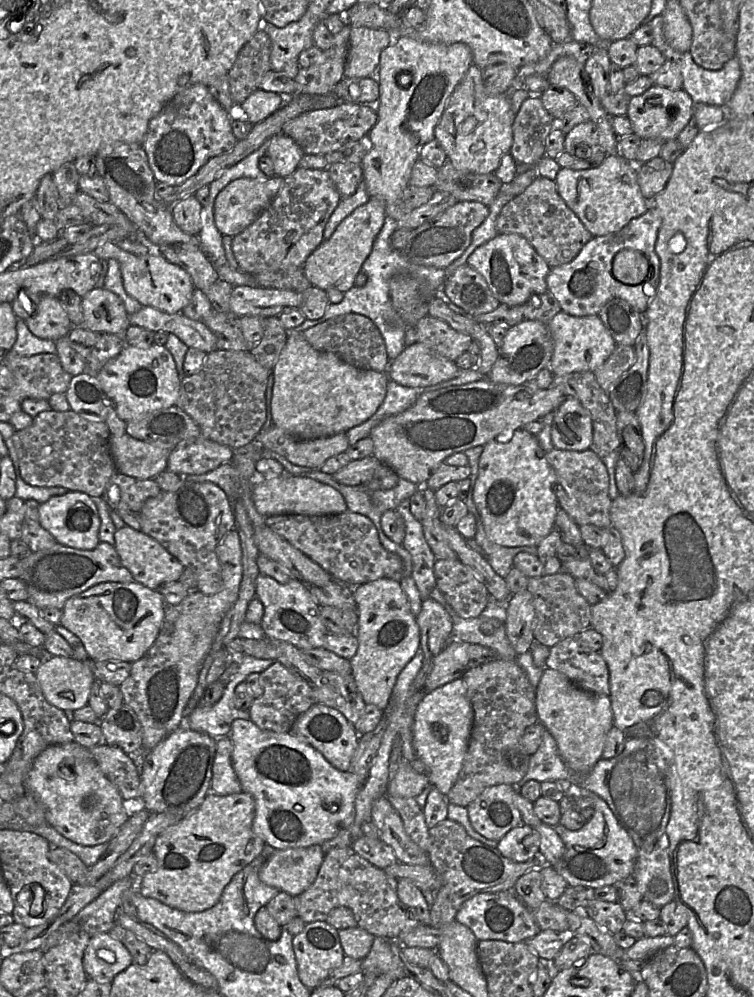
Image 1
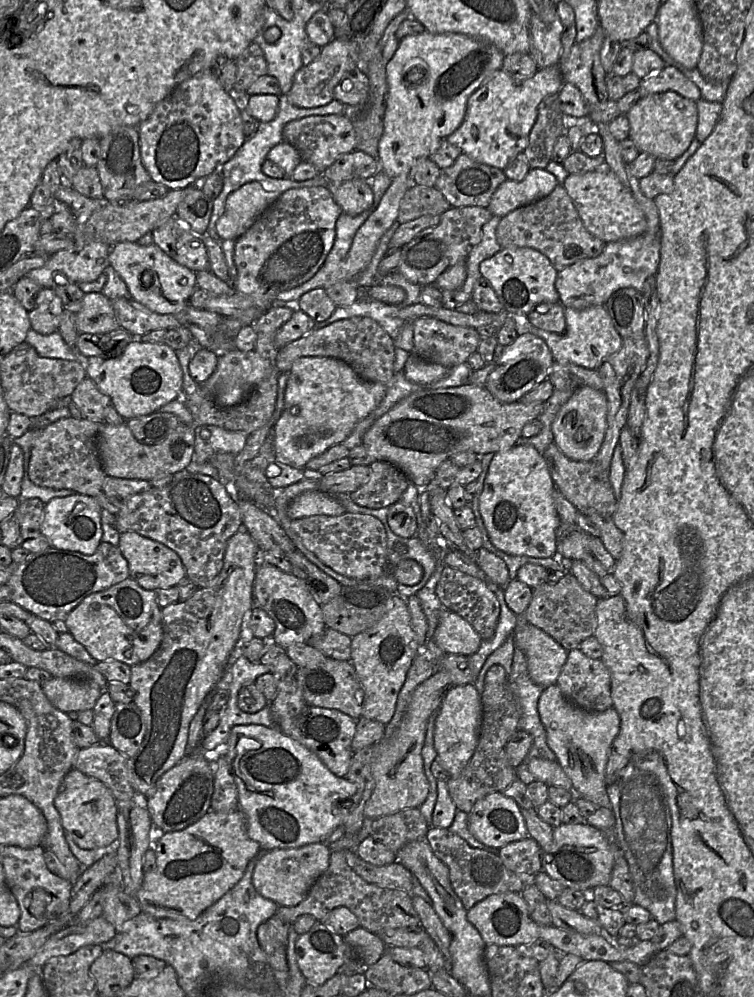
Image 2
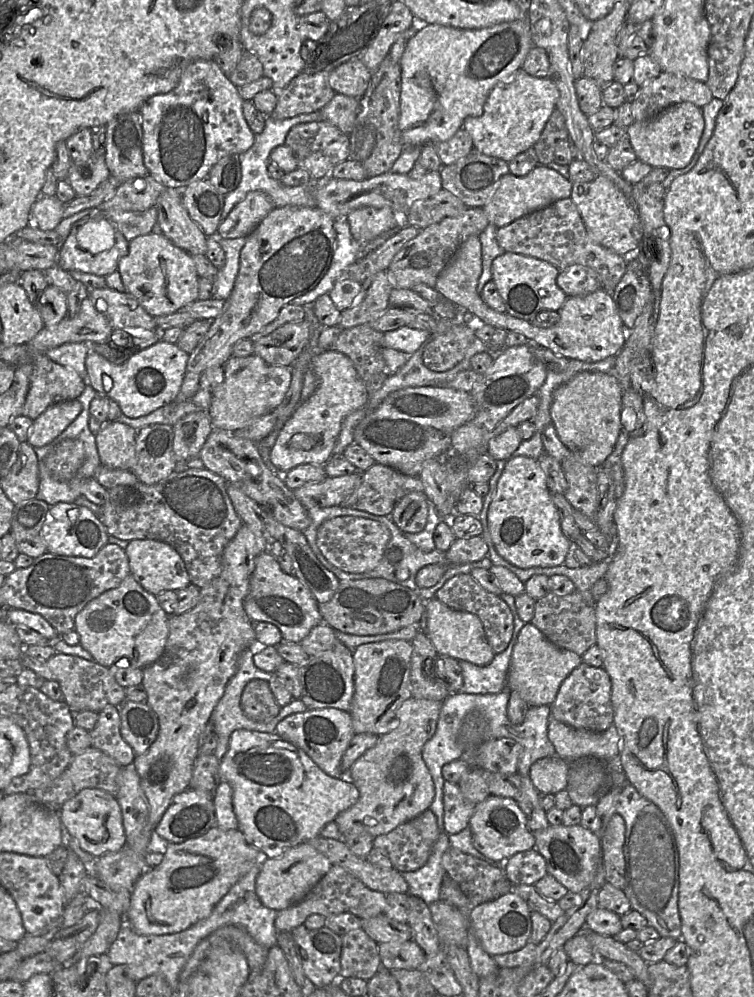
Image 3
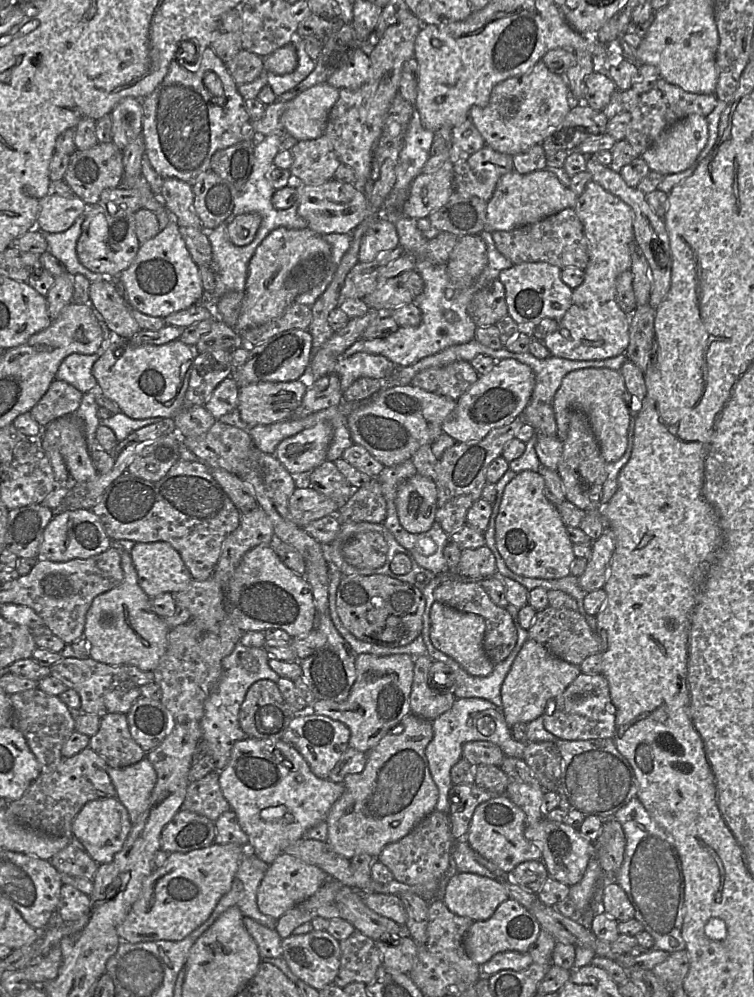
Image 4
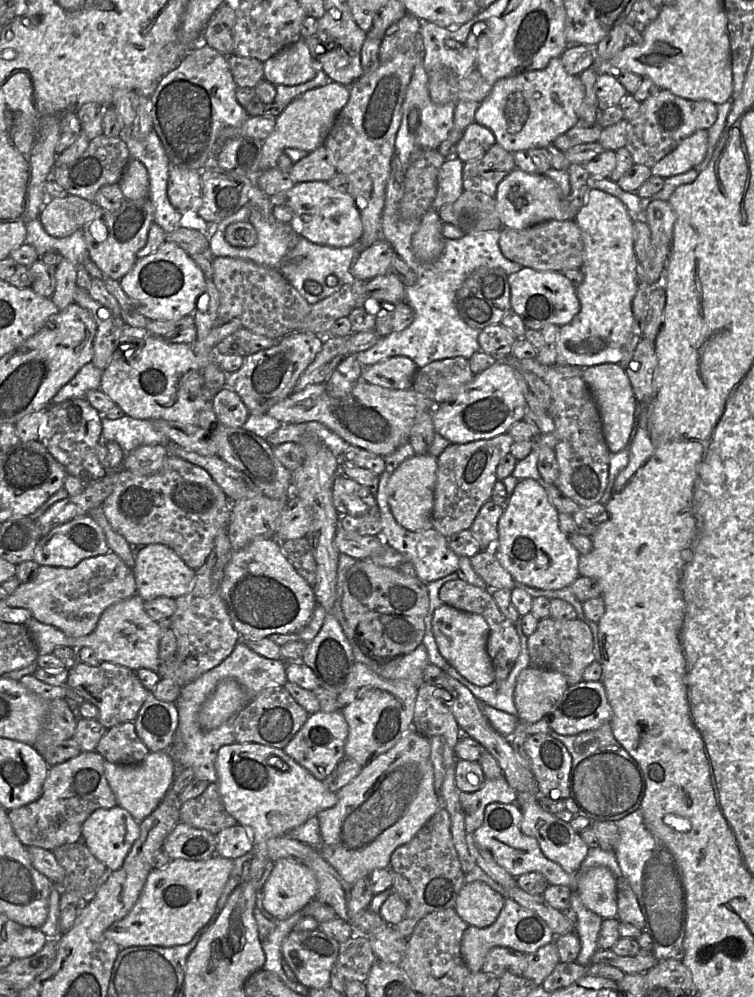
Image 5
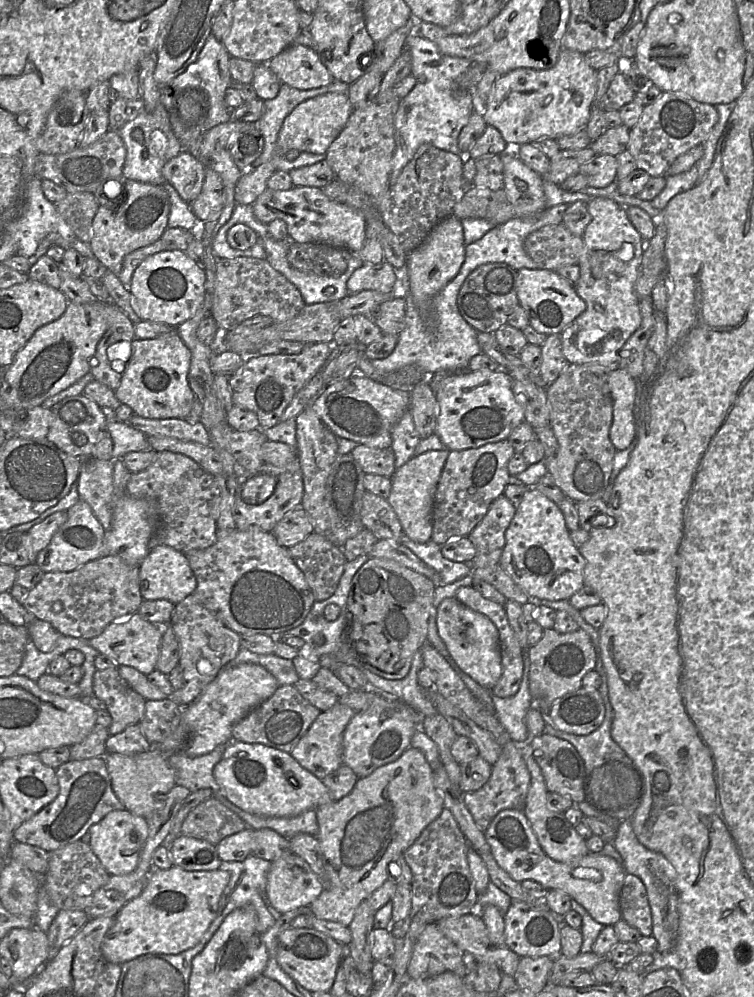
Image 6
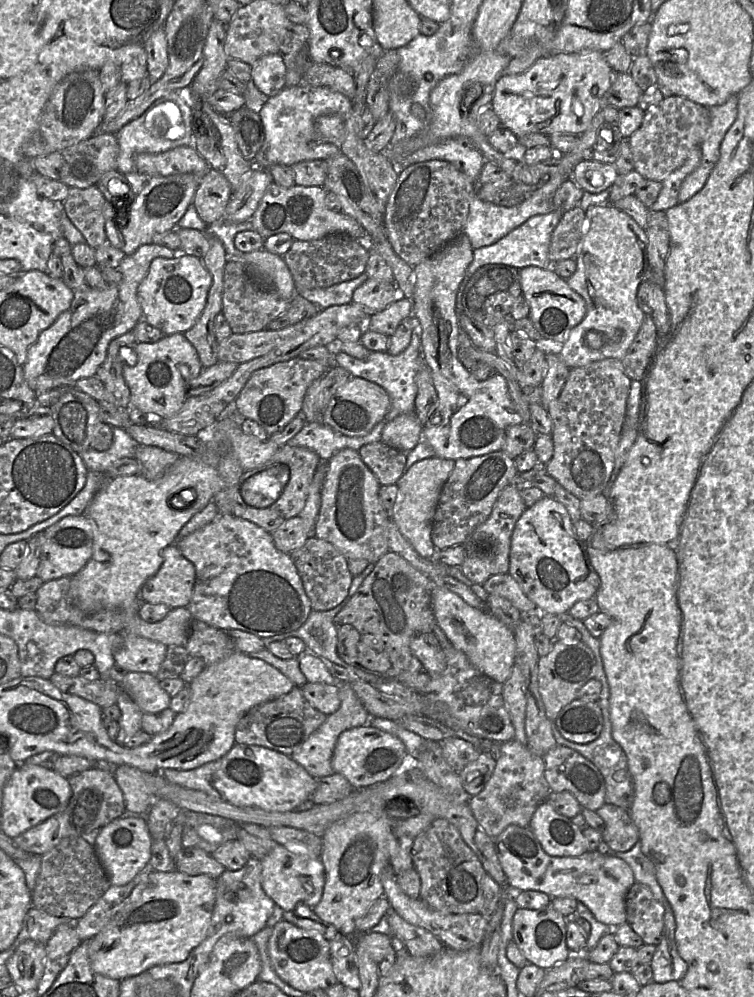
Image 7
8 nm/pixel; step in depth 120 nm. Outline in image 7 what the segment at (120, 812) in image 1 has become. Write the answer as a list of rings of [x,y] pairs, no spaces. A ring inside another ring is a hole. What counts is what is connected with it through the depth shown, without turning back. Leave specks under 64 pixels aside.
[[[124,813],[99,830],[94,848],[110,884],[123,886],[133,880],[150,862],[152,844],[146,821],[140,815]]]

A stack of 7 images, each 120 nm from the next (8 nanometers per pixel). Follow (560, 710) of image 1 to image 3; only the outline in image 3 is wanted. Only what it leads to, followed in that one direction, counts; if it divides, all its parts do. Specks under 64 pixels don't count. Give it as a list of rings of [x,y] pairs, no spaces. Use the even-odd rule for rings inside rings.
[[[550,714],[548,738],[556,755],[569,763],[587,757],[604,761],[620,759],[620,735],[615,724],[603,732],[590,732],[573,728]]]

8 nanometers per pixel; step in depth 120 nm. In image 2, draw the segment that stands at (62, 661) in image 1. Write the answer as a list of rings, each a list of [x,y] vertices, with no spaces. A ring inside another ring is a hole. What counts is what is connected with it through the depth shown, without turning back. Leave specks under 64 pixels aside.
[[[52,677],[40,684],[50,703],[65,713],[92,710],[103,691],[87,680]]]

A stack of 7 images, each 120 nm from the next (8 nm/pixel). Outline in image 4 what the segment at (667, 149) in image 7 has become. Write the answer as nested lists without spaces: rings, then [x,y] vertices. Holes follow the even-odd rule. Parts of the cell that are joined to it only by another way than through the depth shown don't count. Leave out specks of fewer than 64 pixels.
[[[660,77],[650,91],[639,96],[637,106],[631,111],[625,139],[640,157],[672,124],[691,114],[707,117],[715,109],[717,101],[715,94],[687,92]]]

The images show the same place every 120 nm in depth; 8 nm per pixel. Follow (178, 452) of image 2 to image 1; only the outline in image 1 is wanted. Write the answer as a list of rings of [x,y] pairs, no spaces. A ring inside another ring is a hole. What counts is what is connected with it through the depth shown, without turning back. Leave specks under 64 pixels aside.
[[[124,433],[111,435],[110,452],[117,472],[137,479],[155,479],[167,468],[175,444],[145,442]]]

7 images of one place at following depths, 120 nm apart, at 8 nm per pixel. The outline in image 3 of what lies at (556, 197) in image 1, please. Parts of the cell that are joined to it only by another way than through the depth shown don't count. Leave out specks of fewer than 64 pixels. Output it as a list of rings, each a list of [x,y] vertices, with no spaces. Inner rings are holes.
[[[570,197],[557,200],[542,209],[526,214],[505,226],[497,228],[496,237],[498,244],[505,251],[545,260],[555,265],[559,270],[574,264],[591,268],[598,275],[602,288],[611,295],[627,270],[627,262],[623,256],[596,243],[590,237],[580,213]]]

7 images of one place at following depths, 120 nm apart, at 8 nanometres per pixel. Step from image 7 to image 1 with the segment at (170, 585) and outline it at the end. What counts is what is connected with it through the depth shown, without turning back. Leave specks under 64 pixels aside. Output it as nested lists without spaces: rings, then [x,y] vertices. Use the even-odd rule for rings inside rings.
[[[130,526],[116,529],[113,546],[121,563],[131,573],[133,581],[150,589],[158,590],[164,584],[178,581],[183,572],[183,565],[159,542]]]

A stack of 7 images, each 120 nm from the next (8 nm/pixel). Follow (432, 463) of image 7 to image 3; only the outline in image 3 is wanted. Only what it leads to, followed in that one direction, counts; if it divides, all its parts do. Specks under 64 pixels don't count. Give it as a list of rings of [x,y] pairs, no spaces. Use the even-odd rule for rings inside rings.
[[[410,492],[396,501],[389,518],[401,532],[419,533],[427,524],[429,506],[423,492]]]

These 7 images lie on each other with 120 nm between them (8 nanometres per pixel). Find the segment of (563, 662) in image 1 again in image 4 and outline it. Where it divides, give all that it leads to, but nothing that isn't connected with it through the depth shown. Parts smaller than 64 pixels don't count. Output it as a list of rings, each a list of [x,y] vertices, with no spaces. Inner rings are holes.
[[[581,672],[564,692],[550,703],[543,718],[545,728],[562,740],[614,739],[616,712],[607,678],[603,673]]]

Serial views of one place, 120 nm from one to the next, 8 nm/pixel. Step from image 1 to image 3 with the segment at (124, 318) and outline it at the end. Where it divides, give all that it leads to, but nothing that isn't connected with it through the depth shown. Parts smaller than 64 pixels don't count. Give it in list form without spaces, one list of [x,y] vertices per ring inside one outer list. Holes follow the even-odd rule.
[[[88,296],[82,301],[80,310],[74,317],[66,317],[54,326],[44,327],[27,345],[46,353],[49,349],[66,343],[103,342],[112,331],[105,315]]]

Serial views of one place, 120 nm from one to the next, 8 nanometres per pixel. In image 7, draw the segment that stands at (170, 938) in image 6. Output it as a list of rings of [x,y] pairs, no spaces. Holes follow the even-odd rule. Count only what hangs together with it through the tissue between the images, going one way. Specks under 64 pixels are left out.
[[[177,870],[154,871],[137,900],[127,904],[92,939],[89,960],[92,970],[122,981],[149,968],[179,963],[206,937],[211,924],[217,881],[208,875],[190,876]]]

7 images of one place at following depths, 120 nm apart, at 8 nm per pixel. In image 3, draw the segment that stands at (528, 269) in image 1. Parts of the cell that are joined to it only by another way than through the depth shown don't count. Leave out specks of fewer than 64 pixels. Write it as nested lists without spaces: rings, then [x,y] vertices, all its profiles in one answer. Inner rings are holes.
[[[505,251],[492,262],[492,281],[497,286],[510,315],[531,321],[542,310],[558,311],[567,299],[566,293],[557,285],[559,269],[532,256]]]

